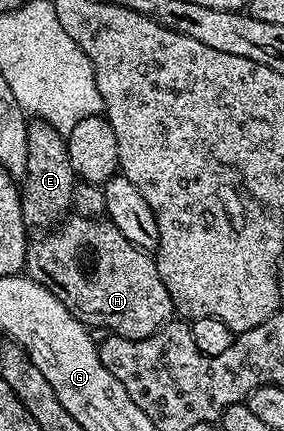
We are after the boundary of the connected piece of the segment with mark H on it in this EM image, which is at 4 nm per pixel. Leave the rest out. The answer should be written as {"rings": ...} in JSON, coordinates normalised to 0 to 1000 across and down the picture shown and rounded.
{"rings":[[[254,497],[225,506],[204,520],[201,531],[169,534],[141,555],[113,552],[95,566],[95,617],[88,636],[95,645],[130,652],[271,745],[285,745],[313,763],[366,759],[366,770],[394,777],[423,777],[444,787],[507,787],[570,759],[606,738],[609,715],[595,671],[581,671],[581,652],[567,652],[567,633],[553,633],[553,615],[542,599],[521,585],[500,582],[482,568],[468,568],[373,506],[317,508],[296,499]]]}

